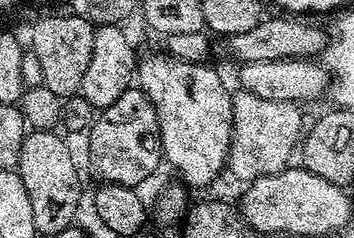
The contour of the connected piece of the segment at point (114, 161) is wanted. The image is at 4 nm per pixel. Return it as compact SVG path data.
M130 87L110 107L106 107L97 116L90 132L87 134L88 157L92 160L92 169L101 178L101 182L109 185L130 185L133 187L143 186L143 181L162 165L162 146L160 143L160 124L158 115L154 111L154 103L139 87Z

